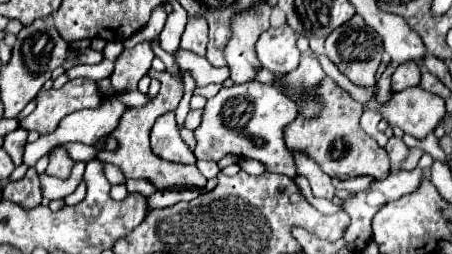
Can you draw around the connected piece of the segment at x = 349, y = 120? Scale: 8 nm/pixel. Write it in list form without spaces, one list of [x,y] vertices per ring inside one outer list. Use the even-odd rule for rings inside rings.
[[[325,77],[317,87],[315,95],[321,101],[321,111],[315,117],[301,117],[297,115],[293,123],[289,123],[283,131],[285,143],[293,151],[303,151],[313,157],[319,167],[335,179],[351,179],[361,175],[383,177],[389,173],[389,157],[383,147],[377,145],[373,137],[369,137],[361,125],[359,117],[363,107],[353,101],[343,89],[339,89],[329,77]]]

